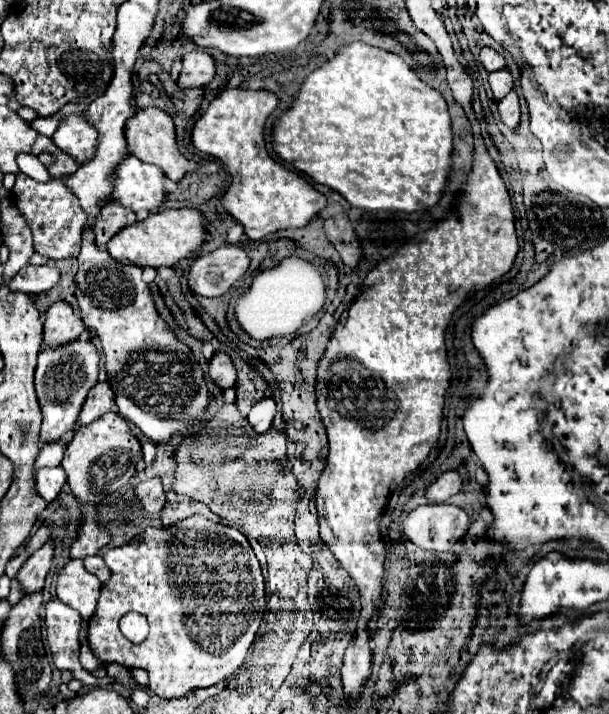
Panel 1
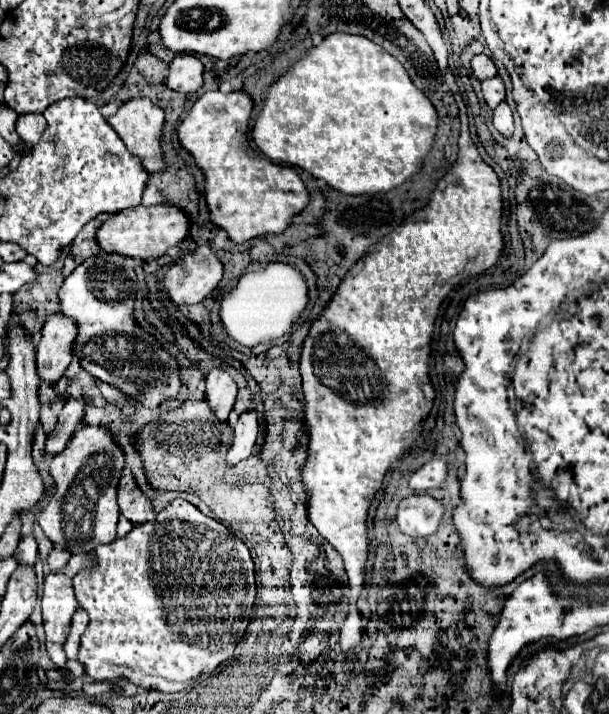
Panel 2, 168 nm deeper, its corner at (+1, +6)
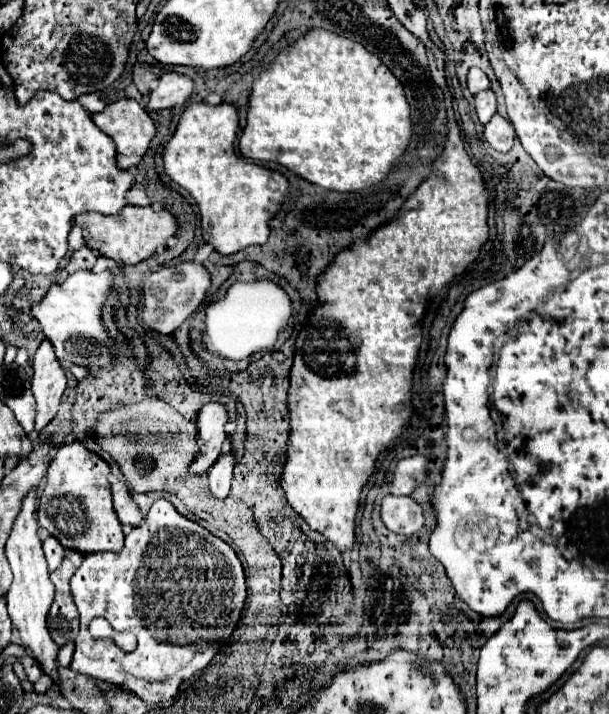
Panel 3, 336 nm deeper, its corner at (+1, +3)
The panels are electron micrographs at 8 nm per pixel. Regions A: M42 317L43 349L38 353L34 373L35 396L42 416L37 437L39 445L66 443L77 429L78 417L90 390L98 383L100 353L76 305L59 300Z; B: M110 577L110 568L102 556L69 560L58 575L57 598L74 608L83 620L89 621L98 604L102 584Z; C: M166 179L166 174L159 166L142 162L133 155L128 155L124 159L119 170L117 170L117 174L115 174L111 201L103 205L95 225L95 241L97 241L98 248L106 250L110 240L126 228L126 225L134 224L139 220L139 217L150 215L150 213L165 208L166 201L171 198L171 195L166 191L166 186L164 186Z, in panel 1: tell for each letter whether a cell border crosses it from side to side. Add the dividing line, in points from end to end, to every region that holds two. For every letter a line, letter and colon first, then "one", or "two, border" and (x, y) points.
A: two, border (86, 332), (82, 332), (66, 343), (55, 346), (43, 345)
B: two, border (83, 560), (83, 566), (103, 581)
C: two, border (111, 200), (118, 200), (139, 216)

